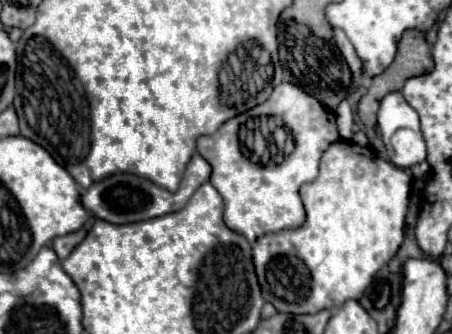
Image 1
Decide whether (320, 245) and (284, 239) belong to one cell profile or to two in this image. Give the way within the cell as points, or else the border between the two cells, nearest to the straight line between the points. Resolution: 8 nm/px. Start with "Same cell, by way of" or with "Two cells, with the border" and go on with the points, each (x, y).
Same cell, by way of (286, 236)

